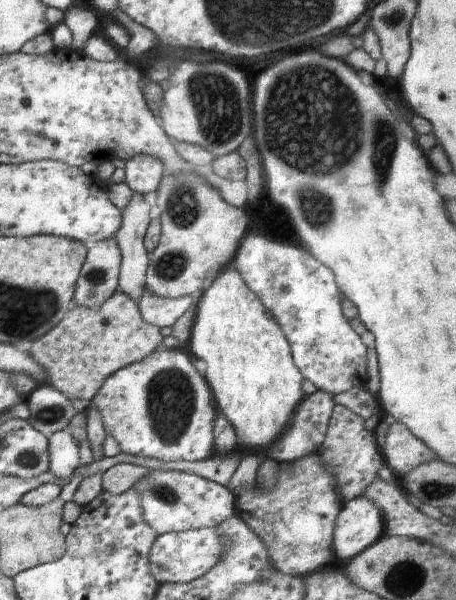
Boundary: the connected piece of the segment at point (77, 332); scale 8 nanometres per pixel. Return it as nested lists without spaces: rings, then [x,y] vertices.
[[[116,291],[104,304],[92,308],[75,306],[54,328],[35,340],[27,353],[42,367],[43,384],[53,386],[53,389],[60,391],[70,400],[93,401],[107,377],[159,349],[164,339],[156,325],[147,323],[141,317],[138,303],[126,293]]]

